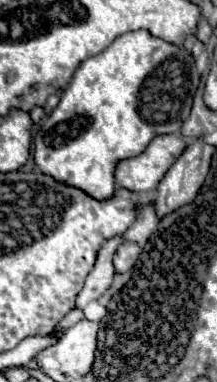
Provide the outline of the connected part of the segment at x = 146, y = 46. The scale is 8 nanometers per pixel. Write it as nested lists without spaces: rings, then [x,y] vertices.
[[[139,29],[117,37],[103,53],[89,57],[75,71],[59,105],[49,113],[33,137],[35,163],[41,173],[67,185],[75,185],[95,199],[107,199],[115,193],[115,165],[145,151],[149,141],[161,133],[175,133],[189,117],[193,95],[199,87],[199,71],[189,49],[153,37]]]

